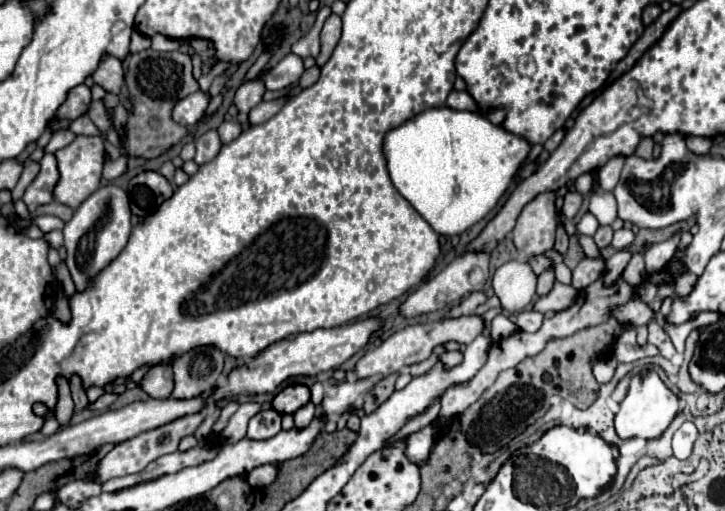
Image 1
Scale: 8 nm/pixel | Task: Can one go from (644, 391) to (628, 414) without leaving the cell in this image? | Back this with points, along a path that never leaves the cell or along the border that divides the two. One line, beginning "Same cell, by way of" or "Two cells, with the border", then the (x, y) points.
Same cell, by way of (641, 405)

